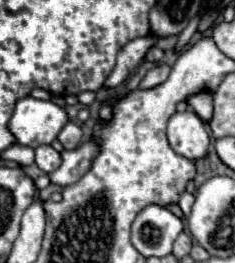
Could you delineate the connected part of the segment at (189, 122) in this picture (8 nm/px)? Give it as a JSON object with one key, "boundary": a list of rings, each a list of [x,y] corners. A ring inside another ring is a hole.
{"boundary":[[[193,110],[175,112],[167,124],[167,138],[171,148],[191,160],[203,158],[209,148],[209,134],[205,124]]]}

